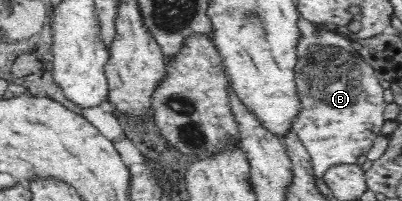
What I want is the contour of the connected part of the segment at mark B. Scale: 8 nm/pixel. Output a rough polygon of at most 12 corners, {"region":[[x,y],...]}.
{"region":[[360,43],[297,44],[293,131],[313,176],[381,136],[384,88]]}

